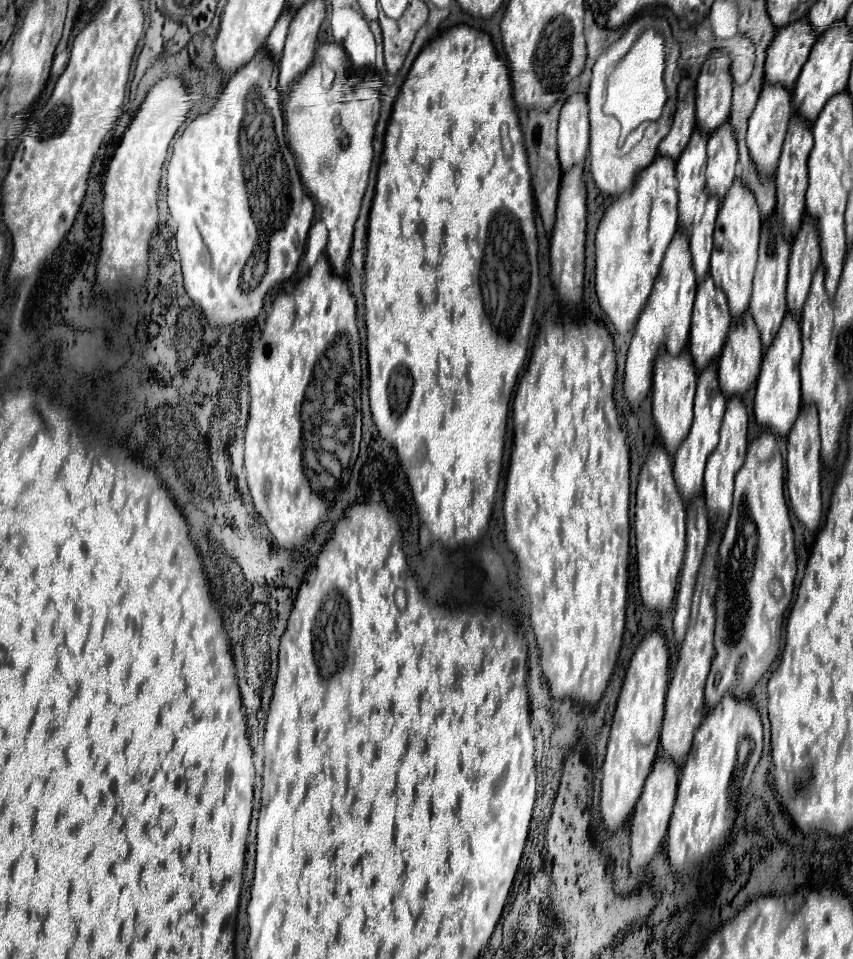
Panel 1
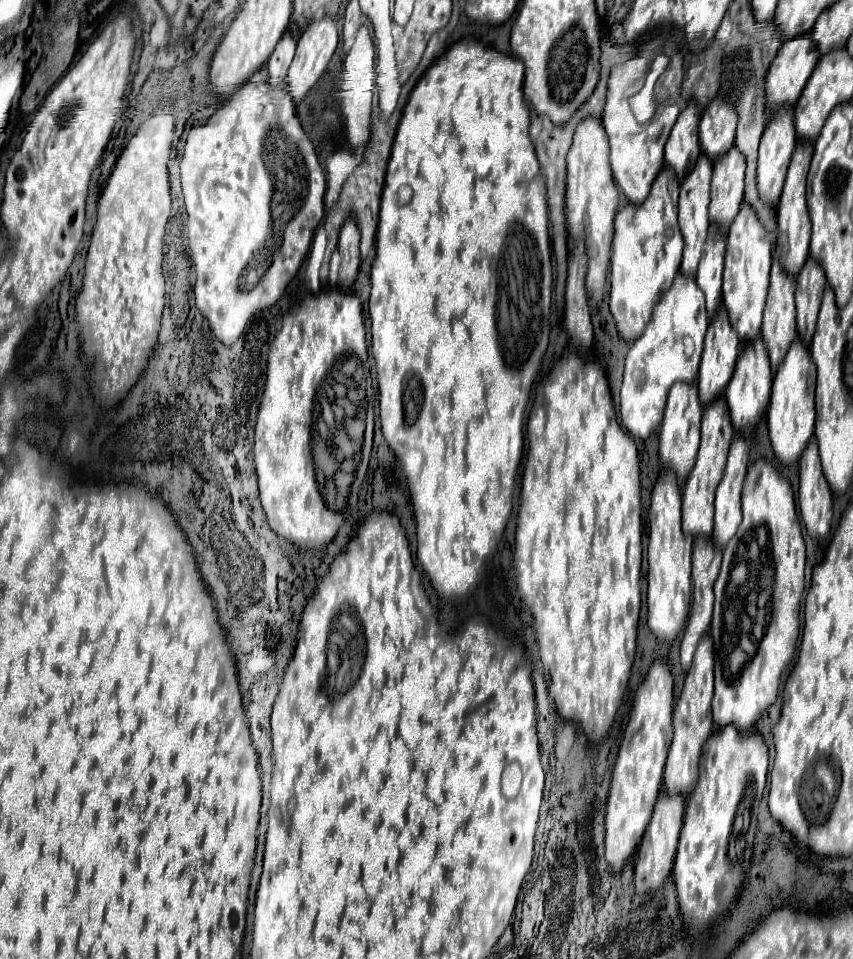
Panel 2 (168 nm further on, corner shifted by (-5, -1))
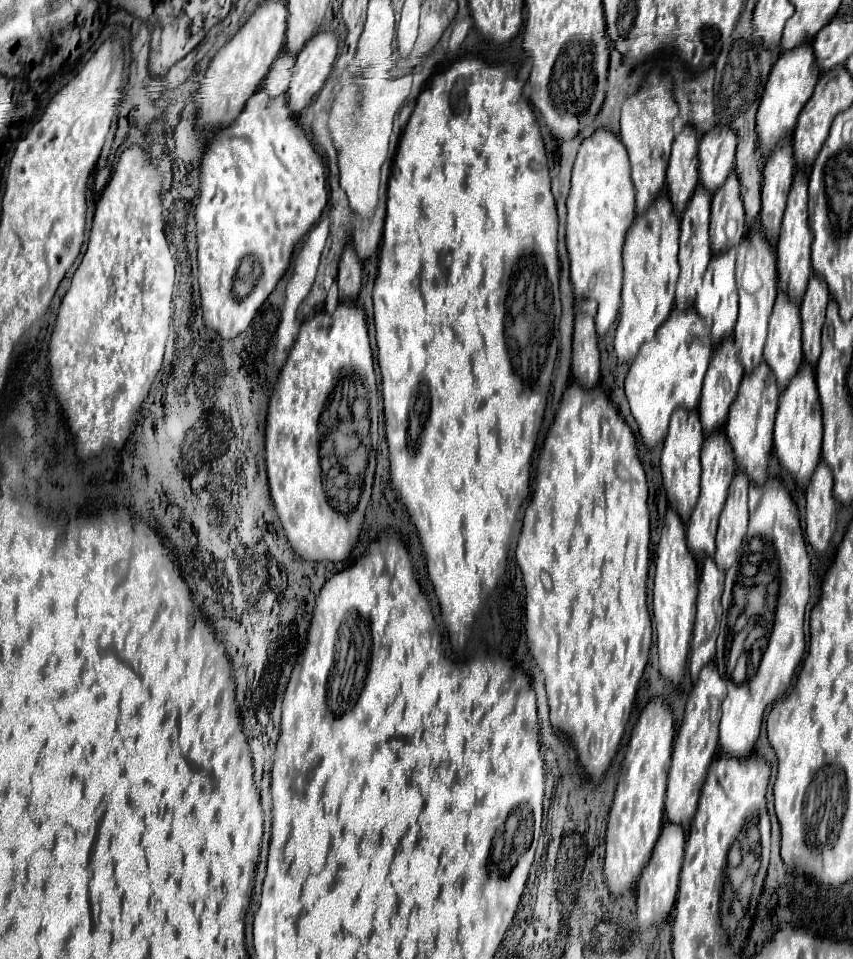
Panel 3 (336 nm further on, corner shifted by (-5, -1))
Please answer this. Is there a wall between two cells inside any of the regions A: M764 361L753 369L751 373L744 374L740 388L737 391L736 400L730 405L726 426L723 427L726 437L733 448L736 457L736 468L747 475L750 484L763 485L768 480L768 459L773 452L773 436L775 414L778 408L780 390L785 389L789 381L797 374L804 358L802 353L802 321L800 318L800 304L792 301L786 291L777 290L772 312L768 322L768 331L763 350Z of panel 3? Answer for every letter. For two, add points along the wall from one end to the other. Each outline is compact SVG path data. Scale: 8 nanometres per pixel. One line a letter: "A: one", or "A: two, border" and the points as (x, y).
A: two, border (765, 360), (772, 375), (779, 390)

